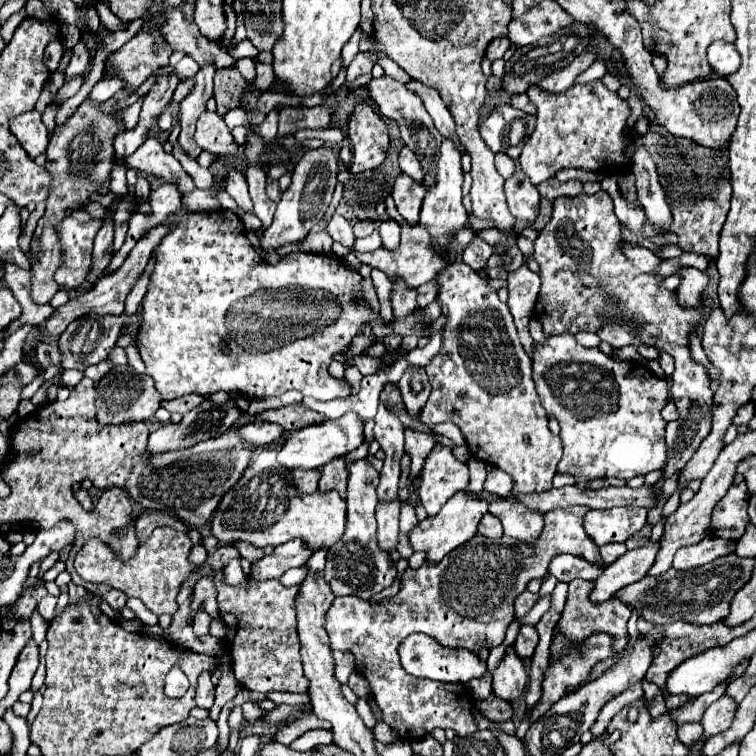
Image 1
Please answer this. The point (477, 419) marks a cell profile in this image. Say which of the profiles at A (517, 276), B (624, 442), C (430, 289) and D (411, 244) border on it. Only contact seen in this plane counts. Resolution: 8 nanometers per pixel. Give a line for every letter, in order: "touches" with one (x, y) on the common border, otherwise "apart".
A: touches (516, 330)
B: touches (535, 388)
C: touches (438, 288)
D: touches (443, 269)

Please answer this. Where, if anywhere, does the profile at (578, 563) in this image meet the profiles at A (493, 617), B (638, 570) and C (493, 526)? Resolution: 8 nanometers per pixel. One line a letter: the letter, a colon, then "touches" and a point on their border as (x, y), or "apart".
A: touches (572, 554)
B: touches (600, 575)
C: apart

